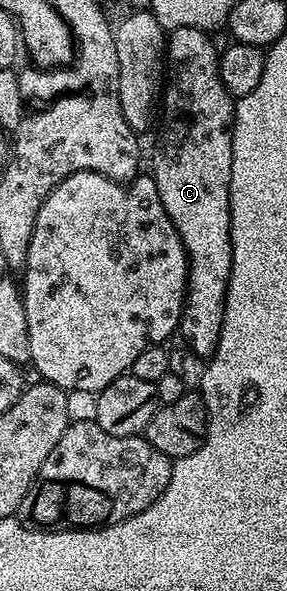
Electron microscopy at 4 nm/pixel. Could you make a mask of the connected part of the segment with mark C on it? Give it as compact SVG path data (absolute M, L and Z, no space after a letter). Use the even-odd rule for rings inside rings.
M189 23L185 27L177 27L170 30L167 37L167 52L165 54L165 88L161 94L161 121L163 126L159 129L159 142L155 145L155 154L151 157L150 176L155 178L157 191L161 195L161 203L177 229L181 237L183 249L187 253L187 292L183 298L183 313L179 316L178 332L183 333L182 344L188 350L192 349L202 359L210 359L214 353L217 343L221 339L221 323L225 315L225 299L227 298L227 284L231 278L231 168L233 167L233 143L231 142L231 131L235 120L235 101L229 91L225 91L225 83L219 78L219 54L215 49L211 37L203 29L198 29L195 23Z

